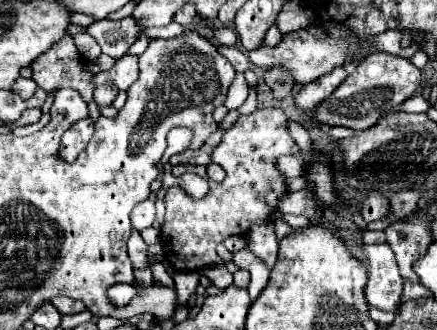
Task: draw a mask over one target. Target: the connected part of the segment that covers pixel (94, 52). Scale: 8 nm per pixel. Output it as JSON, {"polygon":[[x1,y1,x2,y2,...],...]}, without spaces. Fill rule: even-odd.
{"polygon":[[78,33,76,35,76,47,78,47,80,55,86,57,88,61,98,59,98,55,100,55,100,47,98,47,96,39,92,35,88,35,88,33]]}

